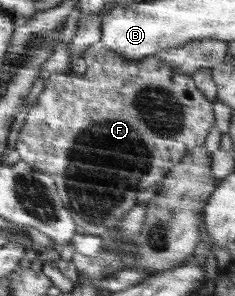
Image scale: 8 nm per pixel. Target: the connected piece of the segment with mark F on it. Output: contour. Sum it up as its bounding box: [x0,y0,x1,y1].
[16,42,216,236]

